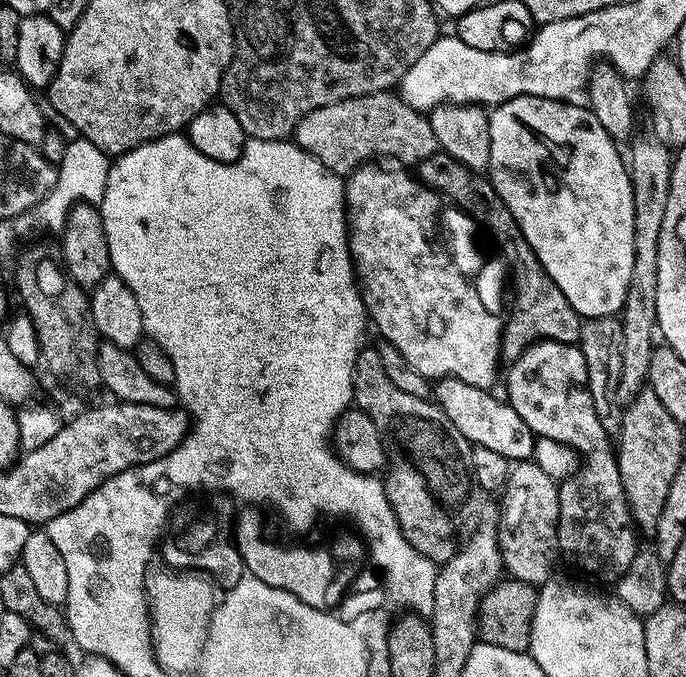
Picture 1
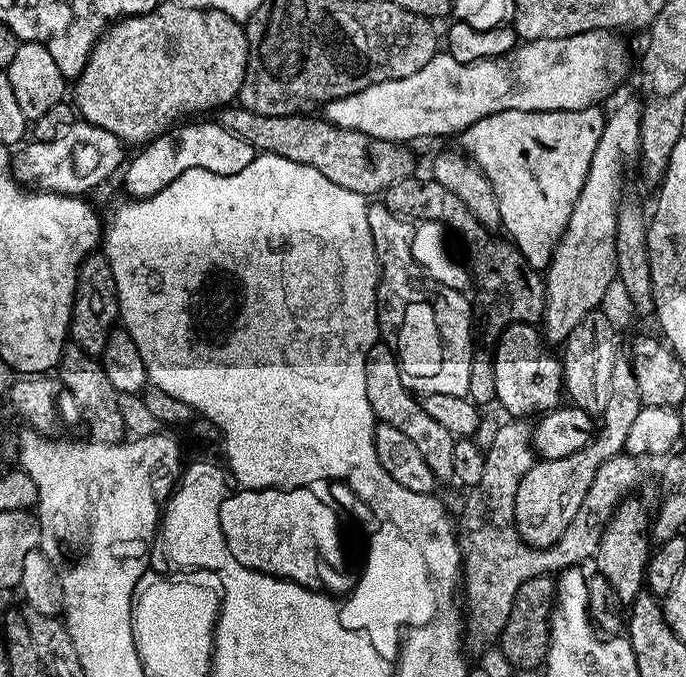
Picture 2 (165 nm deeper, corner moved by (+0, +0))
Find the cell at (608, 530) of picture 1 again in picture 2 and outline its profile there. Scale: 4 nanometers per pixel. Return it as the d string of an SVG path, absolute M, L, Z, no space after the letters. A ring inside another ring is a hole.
M511 324L494 345L492 365L496 400L509 417L528 418L531 412L544 414L556 408L565 395L561 357L551 356L544 346L545 337L536 324Z

